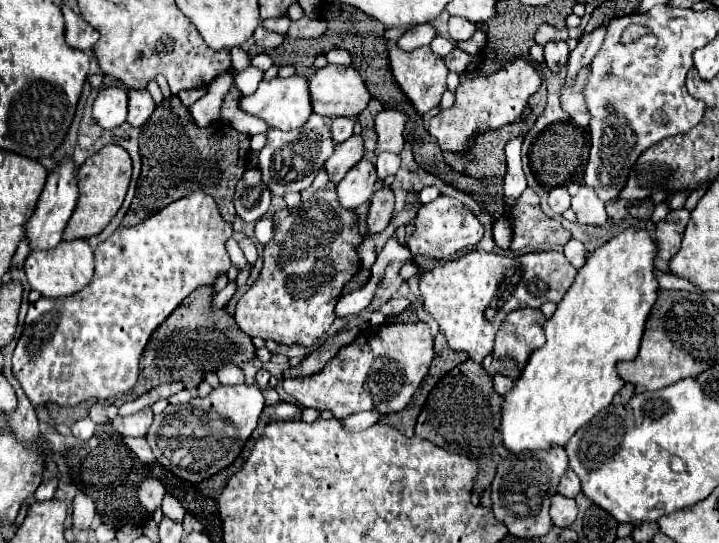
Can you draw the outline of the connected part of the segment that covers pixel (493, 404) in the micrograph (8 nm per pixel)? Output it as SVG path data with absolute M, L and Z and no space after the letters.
M473 359L457 365L441 377L441 381L429 393L415 425L415 433L435 445L469 457L479 465L479 477L473 483L471 501L479 503L481 493L491 485L497 465L507 457L507 449L501 445L501 403L503 397L495 393L491 375Z

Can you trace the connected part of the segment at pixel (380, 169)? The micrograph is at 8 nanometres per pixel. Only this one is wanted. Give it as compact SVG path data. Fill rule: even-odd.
M383 151L375 157L375 167L377 167L377 175L379 179L385 179L387 175L395 175L401 167L401 157L397 153L391 151Z

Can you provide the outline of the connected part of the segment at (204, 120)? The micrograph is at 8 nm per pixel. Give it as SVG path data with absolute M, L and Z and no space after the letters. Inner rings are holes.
M223 73L207 87L205 95L191 105L191 113L199 127L207 127L211 125L211 121L219 119L221 99L225 97L229 87L233 87L233 77L229 73Z

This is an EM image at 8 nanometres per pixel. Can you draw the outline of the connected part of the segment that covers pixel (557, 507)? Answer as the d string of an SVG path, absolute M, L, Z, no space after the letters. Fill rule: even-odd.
M553 495L551 499L551 519L557 527L571 527L575 517L577 517L577 505L575 505L575 499L569 499L569 497L563 497L563 495Z

